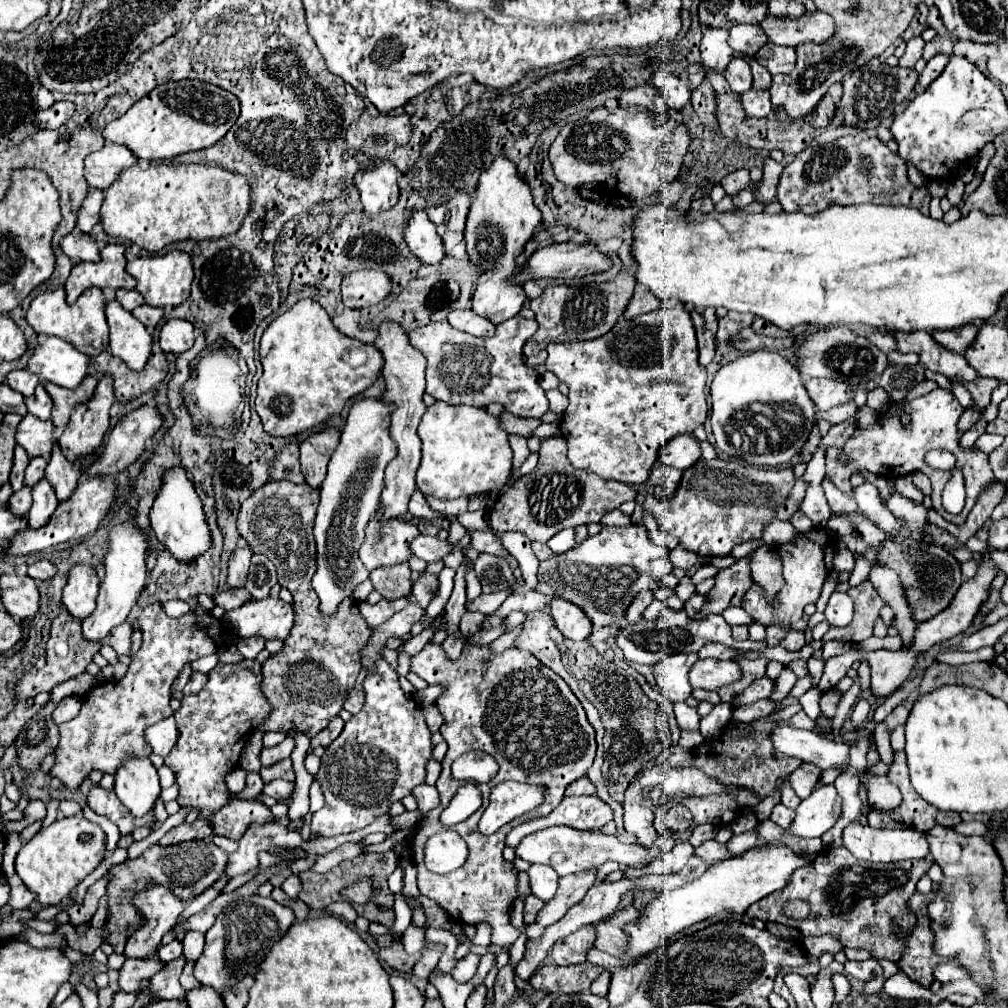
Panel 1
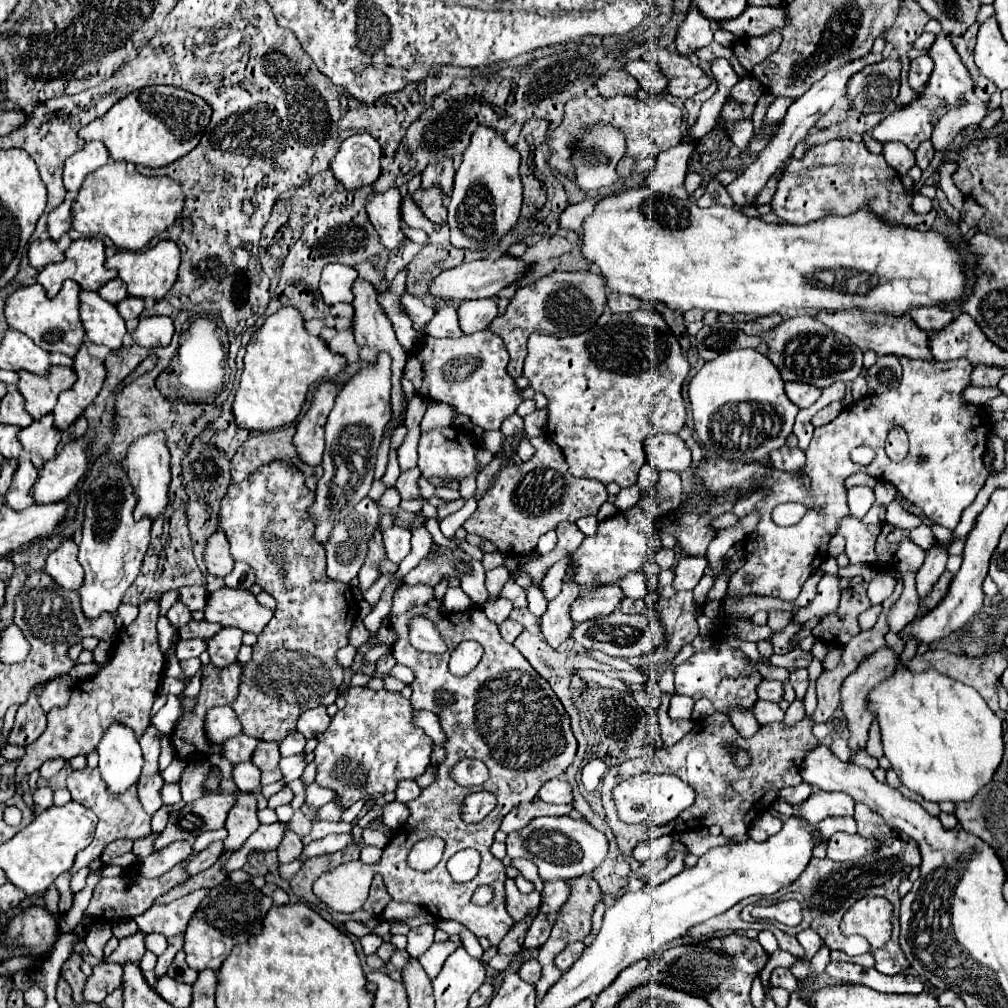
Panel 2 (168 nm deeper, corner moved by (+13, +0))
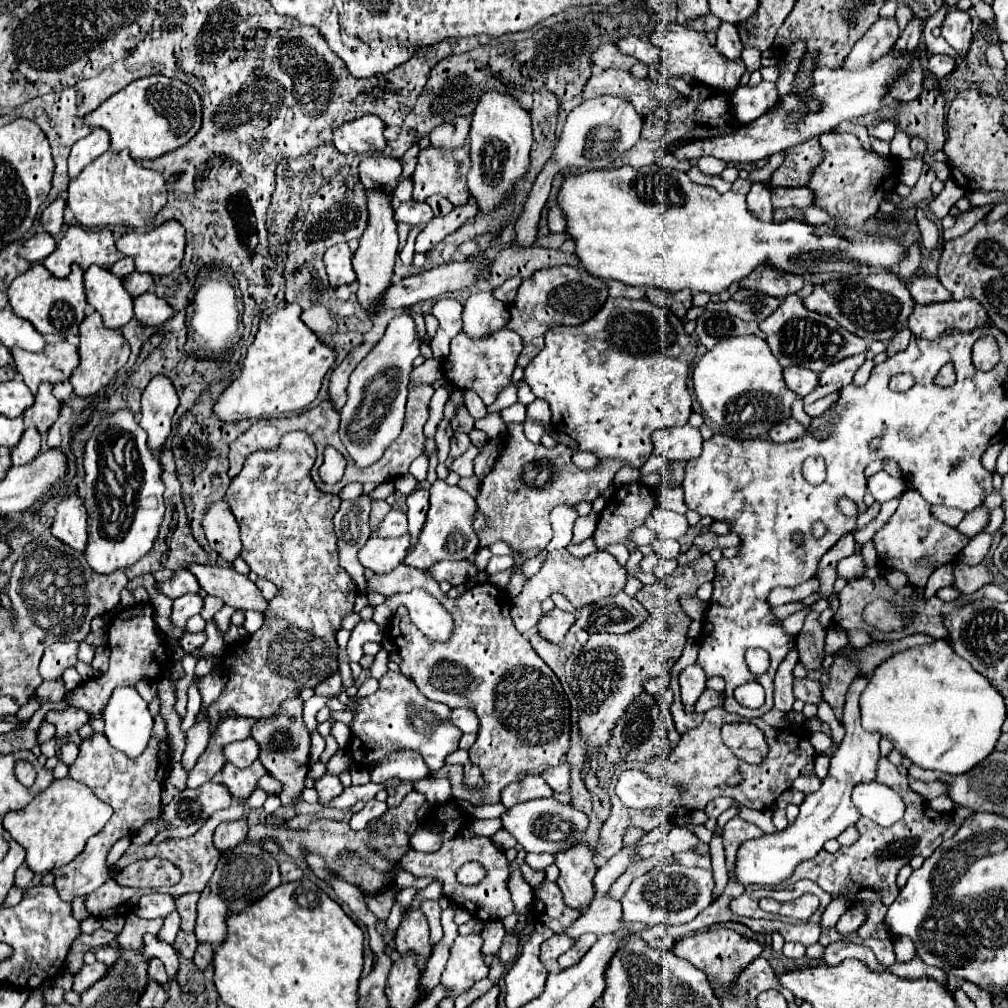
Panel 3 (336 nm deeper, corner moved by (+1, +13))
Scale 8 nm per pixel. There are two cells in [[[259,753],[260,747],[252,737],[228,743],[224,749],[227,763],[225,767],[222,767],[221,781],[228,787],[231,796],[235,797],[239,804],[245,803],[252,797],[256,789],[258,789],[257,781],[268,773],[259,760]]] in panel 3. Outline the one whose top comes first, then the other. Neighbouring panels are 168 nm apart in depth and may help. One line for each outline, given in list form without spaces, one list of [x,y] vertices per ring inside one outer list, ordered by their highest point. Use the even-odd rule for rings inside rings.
[[[252,737],[226,744],[224,754],[226,761],[238,769],[245,769],[249,764],[259,760],[260,747]]]
[[[254,761],[245,769],[238,769],[232,763],[226,763],[222,767],[221,781],[228,787],[231,796],[241,803],[245,803],[256,792],[257,781],[267,775],[265,766],[261,761]]]

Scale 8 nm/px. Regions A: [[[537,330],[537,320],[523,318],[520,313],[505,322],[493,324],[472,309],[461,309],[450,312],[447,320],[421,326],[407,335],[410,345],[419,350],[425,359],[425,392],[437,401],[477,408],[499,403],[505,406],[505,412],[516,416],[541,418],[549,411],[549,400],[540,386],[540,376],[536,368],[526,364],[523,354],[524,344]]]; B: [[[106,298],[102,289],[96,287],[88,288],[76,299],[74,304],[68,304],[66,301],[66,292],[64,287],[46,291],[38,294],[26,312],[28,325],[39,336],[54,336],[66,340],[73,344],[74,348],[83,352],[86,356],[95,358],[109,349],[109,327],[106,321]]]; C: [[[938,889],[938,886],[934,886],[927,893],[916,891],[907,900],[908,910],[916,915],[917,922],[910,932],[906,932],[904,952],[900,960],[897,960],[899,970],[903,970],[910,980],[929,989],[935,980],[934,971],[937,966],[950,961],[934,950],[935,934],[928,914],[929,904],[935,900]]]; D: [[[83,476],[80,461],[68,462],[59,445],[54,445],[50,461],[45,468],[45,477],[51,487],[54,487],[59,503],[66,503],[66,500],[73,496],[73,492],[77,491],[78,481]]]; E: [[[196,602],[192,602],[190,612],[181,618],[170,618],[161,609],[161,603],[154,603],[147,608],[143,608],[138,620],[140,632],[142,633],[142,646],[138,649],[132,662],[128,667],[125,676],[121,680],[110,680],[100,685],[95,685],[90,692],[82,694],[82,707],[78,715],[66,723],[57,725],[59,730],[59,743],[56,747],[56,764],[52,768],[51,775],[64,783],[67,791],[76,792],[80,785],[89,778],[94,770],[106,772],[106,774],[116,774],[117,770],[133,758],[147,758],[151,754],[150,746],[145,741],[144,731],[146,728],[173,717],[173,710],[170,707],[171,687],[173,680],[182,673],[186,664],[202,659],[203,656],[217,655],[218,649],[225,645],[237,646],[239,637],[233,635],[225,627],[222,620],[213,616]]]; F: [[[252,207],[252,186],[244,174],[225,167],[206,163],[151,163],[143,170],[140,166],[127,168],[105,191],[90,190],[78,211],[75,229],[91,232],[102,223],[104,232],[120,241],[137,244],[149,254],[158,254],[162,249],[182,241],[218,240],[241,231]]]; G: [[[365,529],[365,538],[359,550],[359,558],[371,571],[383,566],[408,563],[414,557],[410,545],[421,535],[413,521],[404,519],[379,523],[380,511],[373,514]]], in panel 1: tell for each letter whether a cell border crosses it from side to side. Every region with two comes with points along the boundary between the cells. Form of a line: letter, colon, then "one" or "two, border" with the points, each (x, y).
A: two, border (446, 321), (457, 329), (481, 337), (492, 335), (497, 324)
B: one
C: one
D: one
E: one
F: two, border (104, 191), (99, 210), (101, 222)
G: one

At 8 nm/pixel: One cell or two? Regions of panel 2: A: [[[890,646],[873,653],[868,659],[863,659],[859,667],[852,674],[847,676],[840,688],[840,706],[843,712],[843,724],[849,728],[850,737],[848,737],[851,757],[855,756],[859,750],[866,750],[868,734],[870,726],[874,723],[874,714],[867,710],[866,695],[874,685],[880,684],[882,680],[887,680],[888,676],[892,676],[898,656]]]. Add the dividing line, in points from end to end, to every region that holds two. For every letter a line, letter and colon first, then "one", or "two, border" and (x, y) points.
A: one

